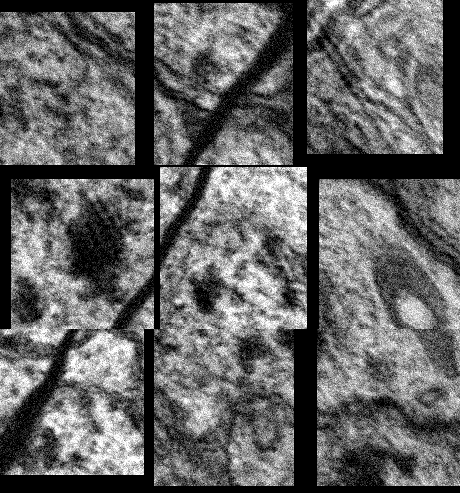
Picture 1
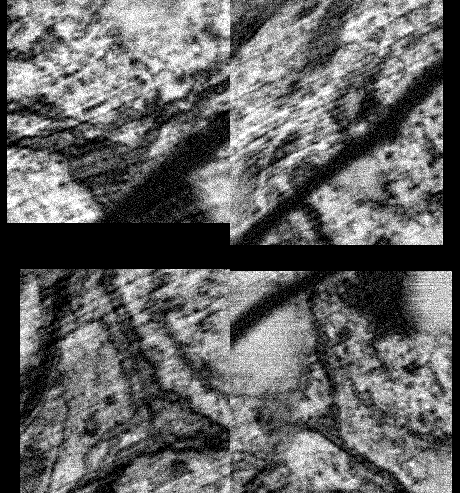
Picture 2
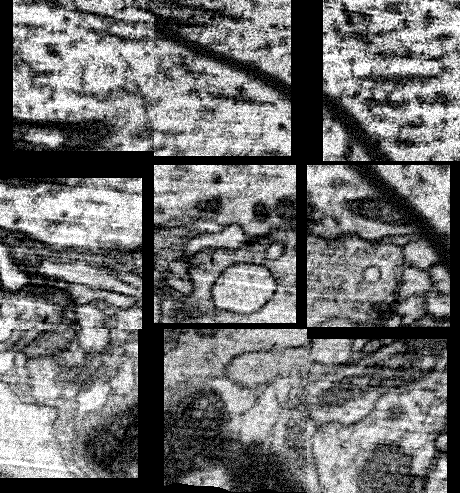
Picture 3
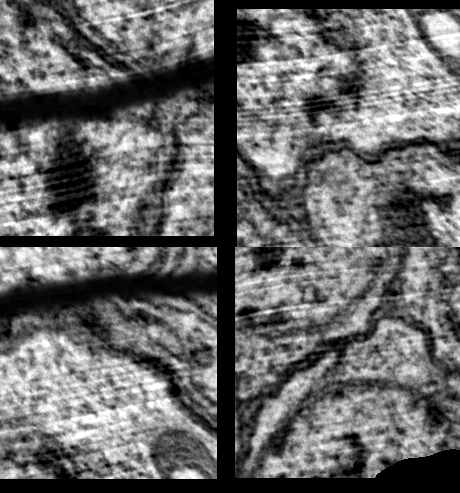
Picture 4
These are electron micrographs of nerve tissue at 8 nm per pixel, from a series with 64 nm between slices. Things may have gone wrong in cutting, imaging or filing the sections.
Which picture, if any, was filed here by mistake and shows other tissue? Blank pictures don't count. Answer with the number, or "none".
3

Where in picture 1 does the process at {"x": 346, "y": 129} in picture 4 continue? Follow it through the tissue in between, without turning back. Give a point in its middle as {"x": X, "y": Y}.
{"x": 228, "y": 312}

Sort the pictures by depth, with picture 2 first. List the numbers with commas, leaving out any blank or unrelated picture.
2, 1, 4

